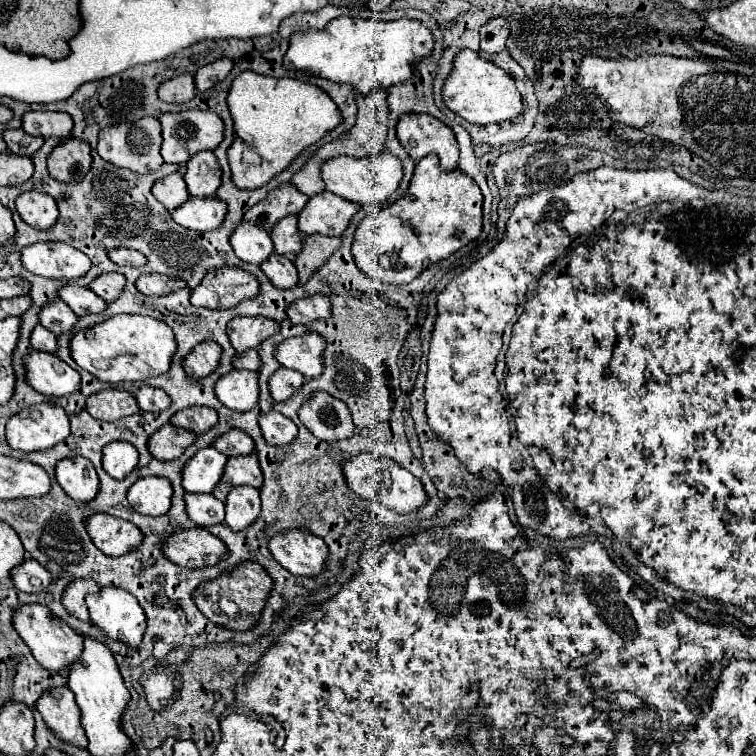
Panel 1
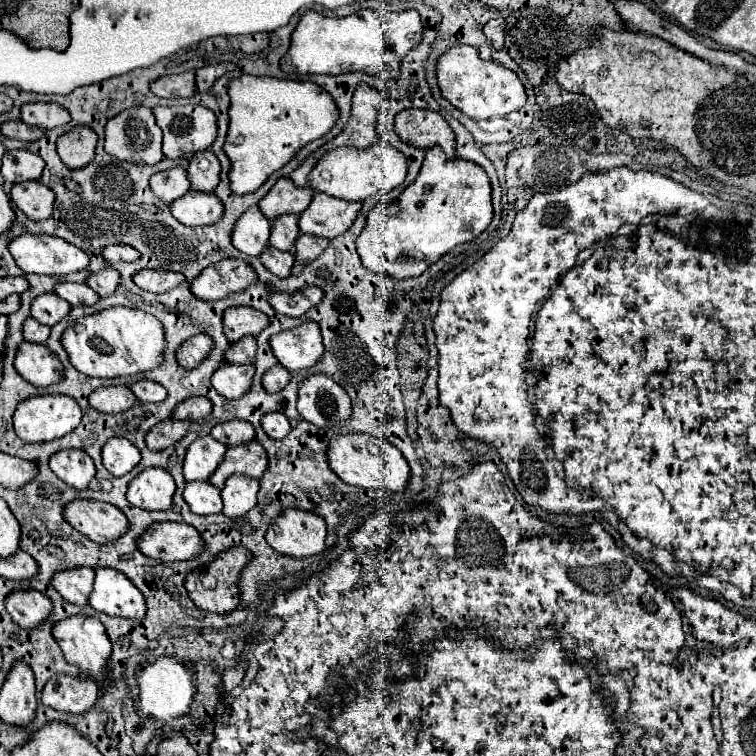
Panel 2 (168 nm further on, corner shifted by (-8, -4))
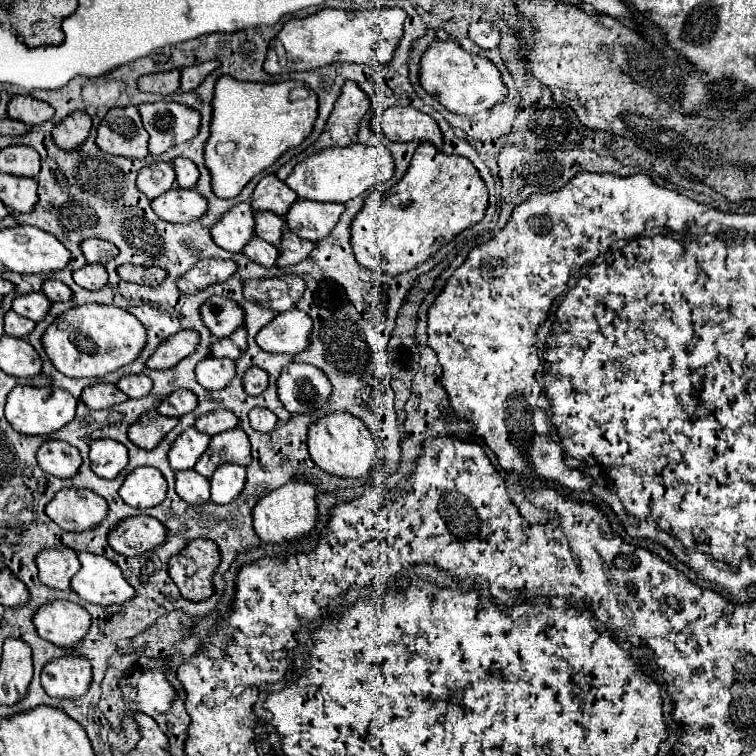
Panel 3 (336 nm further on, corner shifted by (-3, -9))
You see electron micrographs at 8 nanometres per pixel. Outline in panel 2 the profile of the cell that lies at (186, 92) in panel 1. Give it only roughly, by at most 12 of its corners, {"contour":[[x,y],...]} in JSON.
{"contour":[[194,72],[164,76],[152,82],[160,98],[196,94]]}

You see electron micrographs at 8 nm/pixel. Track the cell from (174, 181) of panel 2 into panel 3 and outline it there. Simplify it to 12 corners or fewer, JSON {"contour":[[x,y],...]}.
{"contour":[[151,163],[137,173],[137,189],[149,199],[175,181],[171,163]]}

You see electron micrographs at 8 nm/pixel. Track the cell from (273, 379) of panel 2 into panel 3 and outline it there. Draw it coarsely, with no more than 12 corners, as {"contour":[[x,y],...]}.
{"contour":[[249,367],[243,377],[247,395],[261,395],[269,375],[259,367]]}

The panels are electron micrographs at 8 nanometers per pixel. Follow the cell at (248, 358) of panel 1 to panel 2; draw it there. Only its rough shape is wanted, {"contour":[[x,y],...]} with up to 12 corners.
{"contour":[[242,338],[226,352],[230,364],[254,364],[256,340]]}

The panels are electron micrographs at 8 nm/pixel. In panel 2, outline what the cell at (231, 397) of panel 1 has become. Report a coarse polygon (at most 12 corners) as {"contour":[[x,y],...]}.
{"contour":[[224,364],[212,386],[228,400],[252,388],[254,366]]}

